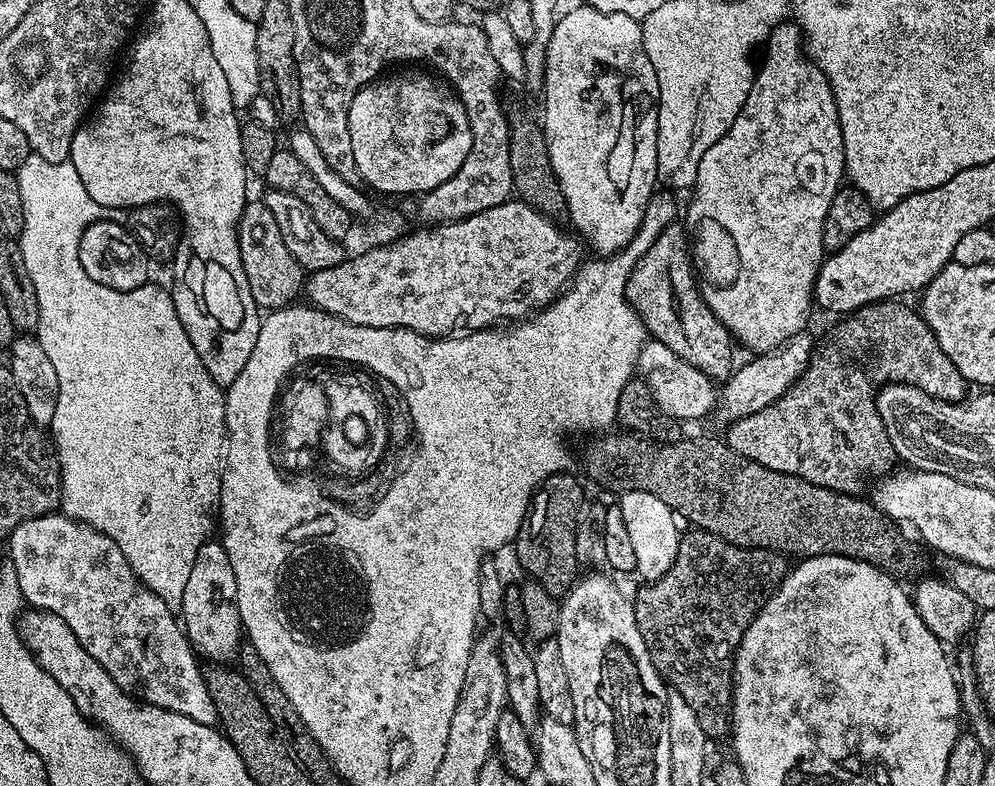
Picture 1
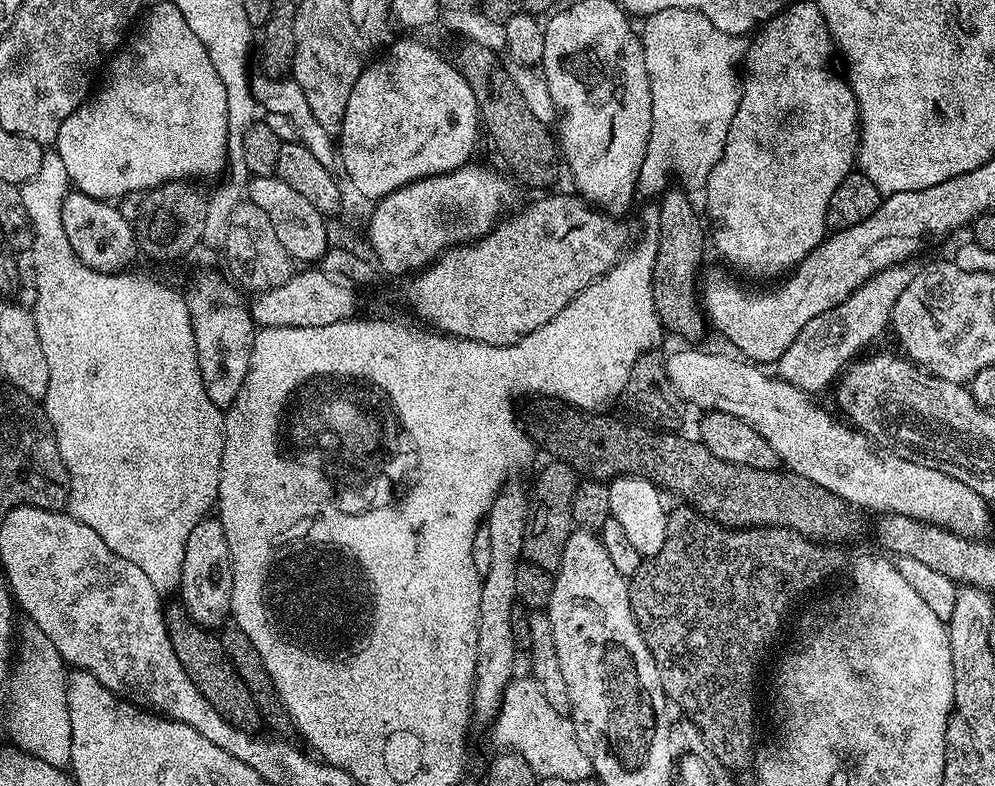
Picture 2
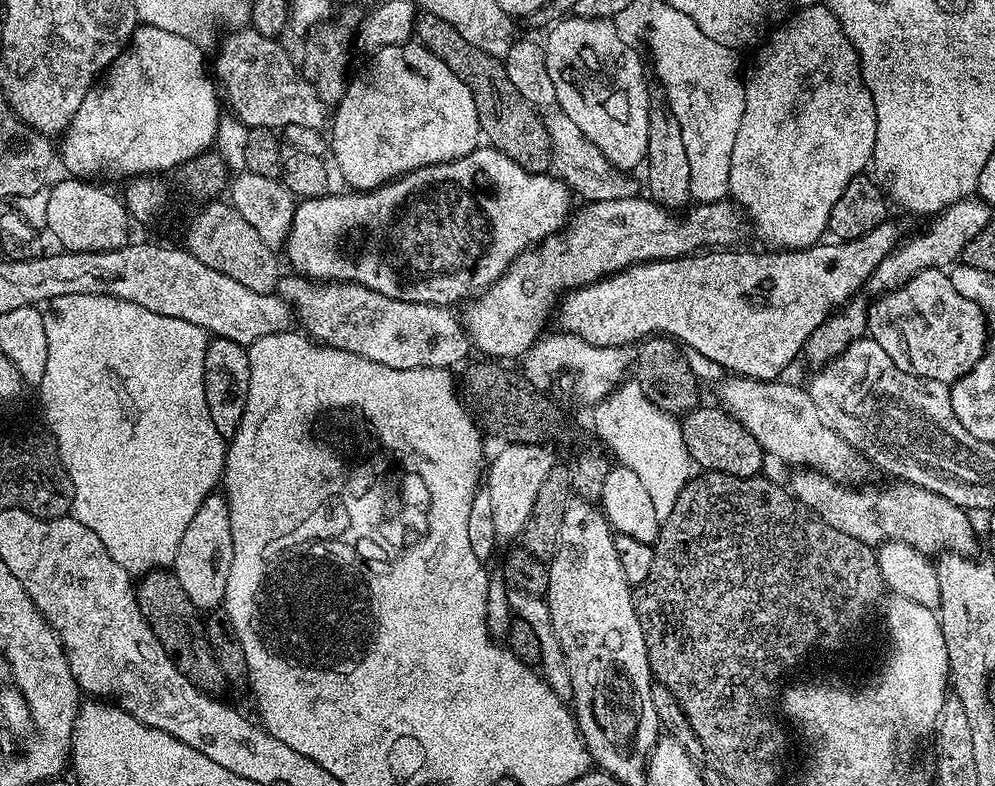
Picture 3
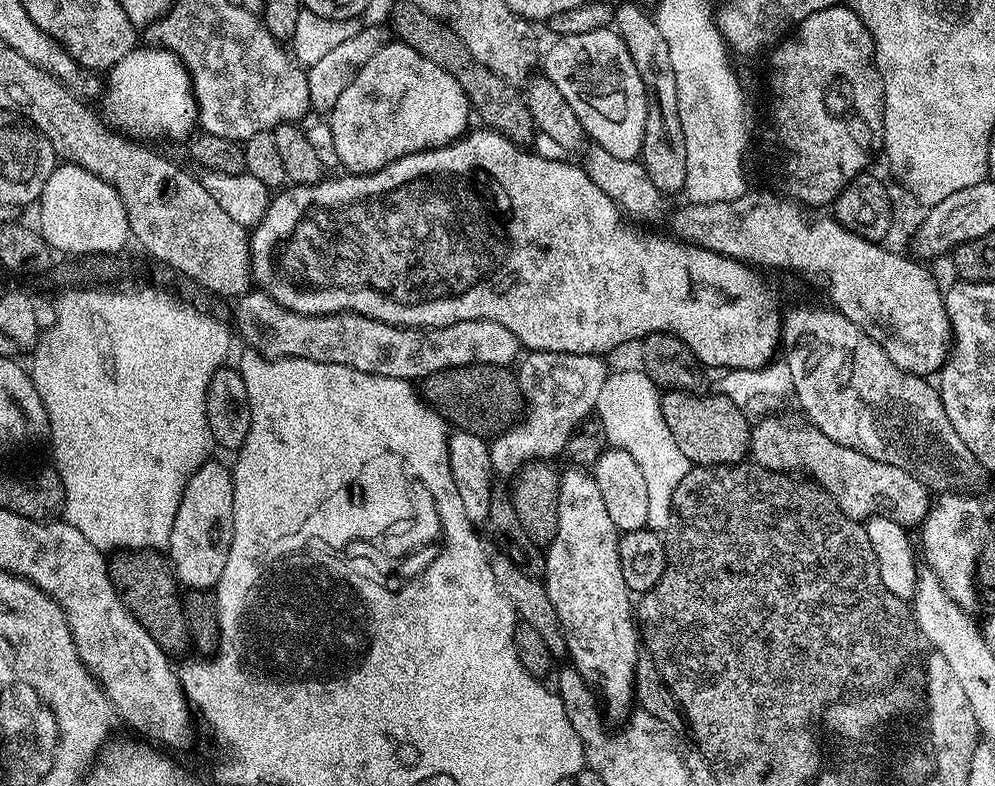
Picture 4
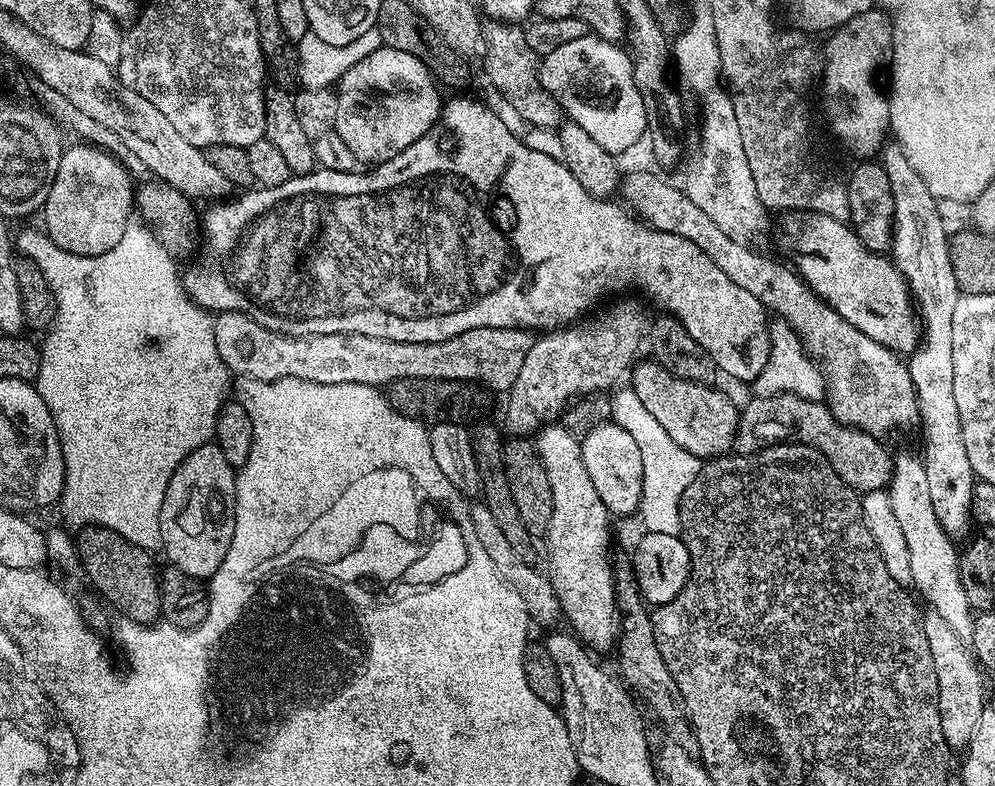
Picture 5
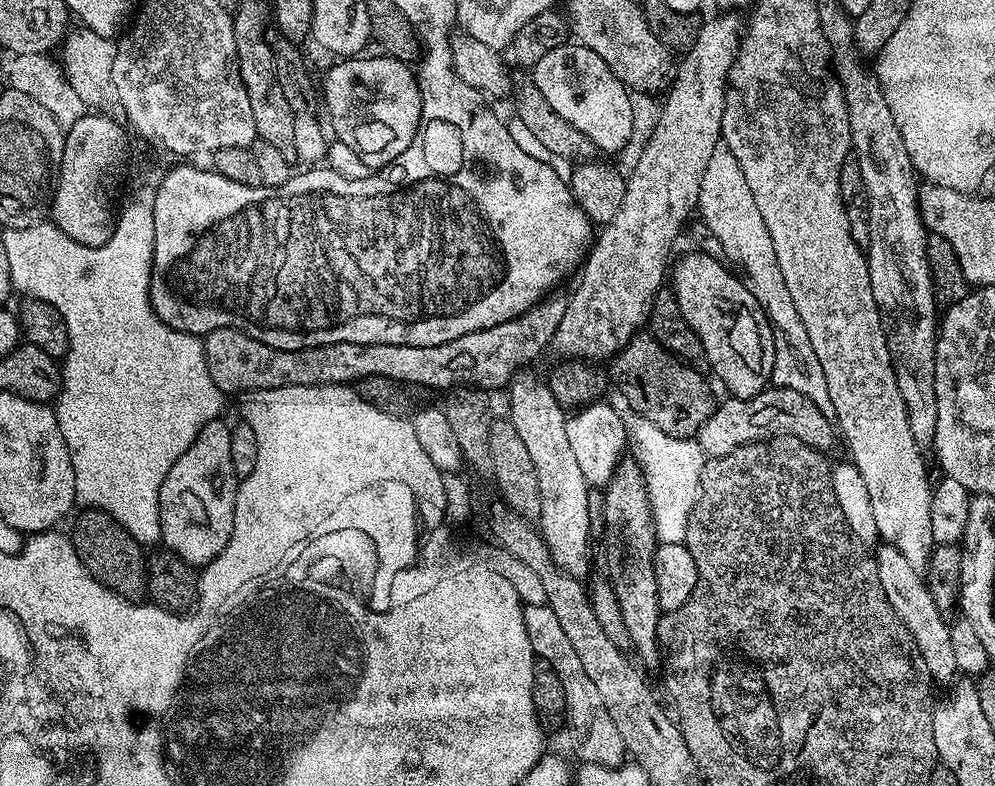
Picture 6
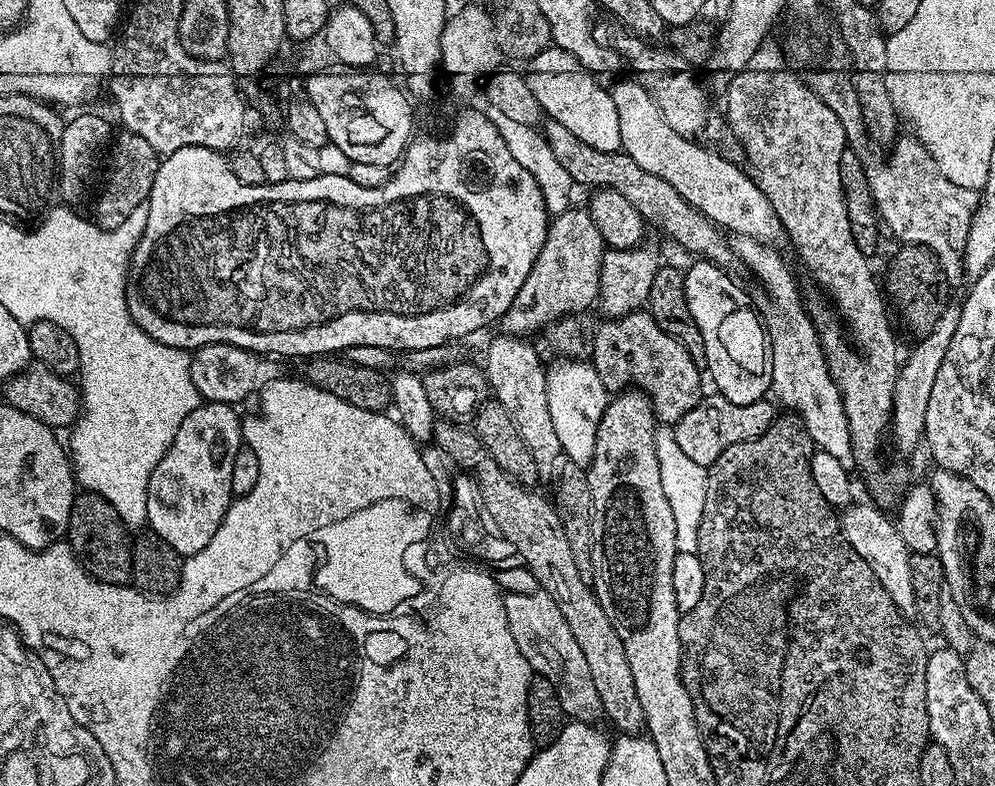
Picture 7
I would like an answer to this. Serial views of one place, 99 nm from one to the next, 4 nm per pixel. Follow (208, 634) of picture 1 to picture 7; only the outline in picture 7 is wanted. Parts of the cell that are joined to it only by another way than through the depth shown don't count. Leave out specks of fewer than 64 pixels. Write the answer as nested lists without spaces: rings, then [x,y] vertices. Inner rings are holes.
[[[201,403],[178,426],[174,442],[150,474],[147,527],[170,542],[181,558],[206,550],[214,538],[214,530],[218,530],[220,517],[228,515],[233,502],[234,458],[242,440],[242,416],[236,411],[230,404]]]

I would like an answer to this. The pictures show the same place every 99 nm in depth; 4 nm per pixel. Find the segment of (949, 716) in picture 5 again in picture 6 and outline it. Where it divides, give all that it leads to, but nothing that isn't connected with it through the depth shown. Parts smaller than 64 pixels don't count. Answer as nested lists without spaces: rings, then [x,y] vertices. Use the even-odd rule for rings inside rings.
[[[884,542],[879,546],[881,548],[876,548],[874,552],[878,578],[882,582],[882,590],[886,590],[890,606],[894,606],[894,614],[898,614],[898,618],[902,618],[902,626],[912,632],[918,646],[918,654],[922,654],[922,662],[926,662],[926,670],[930,670],[933,681],[951,681],[957,675],[958,669],[954,662],[954,646],[950,643],[949,621],[936,608],[921,569],[910,566],[910,562],[906,562],[901,551],[893,544]]]

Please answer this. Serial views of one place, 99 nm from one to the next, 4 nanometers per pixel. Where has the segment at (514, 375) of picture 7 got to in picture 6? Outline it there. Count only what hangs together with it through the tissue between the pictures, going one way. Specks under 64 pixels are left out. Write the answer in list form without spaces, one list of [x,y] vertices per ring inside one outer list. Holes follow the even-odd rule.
[[[521,370],[512,377],[507,392],[507,419],[512,421],[514,430],[518,430],[538,473],[538,490],[542,494],[542,510],[538,517],[540,533],[559,568],[577,578],[587,577],[590,572],[590,513],[587,506],[590,485],[578,467],[566,435],[566,411],[554,400],[547,383],[541,377],[539,380],[531,376],[528,370]]]

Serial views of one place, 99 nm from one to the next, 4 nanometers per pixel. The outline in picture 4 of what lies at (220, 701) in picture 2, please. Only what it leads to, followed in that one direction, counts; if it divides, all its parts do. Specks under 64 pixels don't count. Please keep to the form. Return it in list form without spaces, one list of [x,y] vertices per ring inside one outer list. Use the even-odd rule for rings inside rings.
[[[151,548],[117,551],[108,560],[108,573],[125,610],[147,630],[150,638],[154,638],[154,642],[158,642],[158,646],[164,652],[175,654],[190,648],[182,592],[169,557],[163,551]]]

